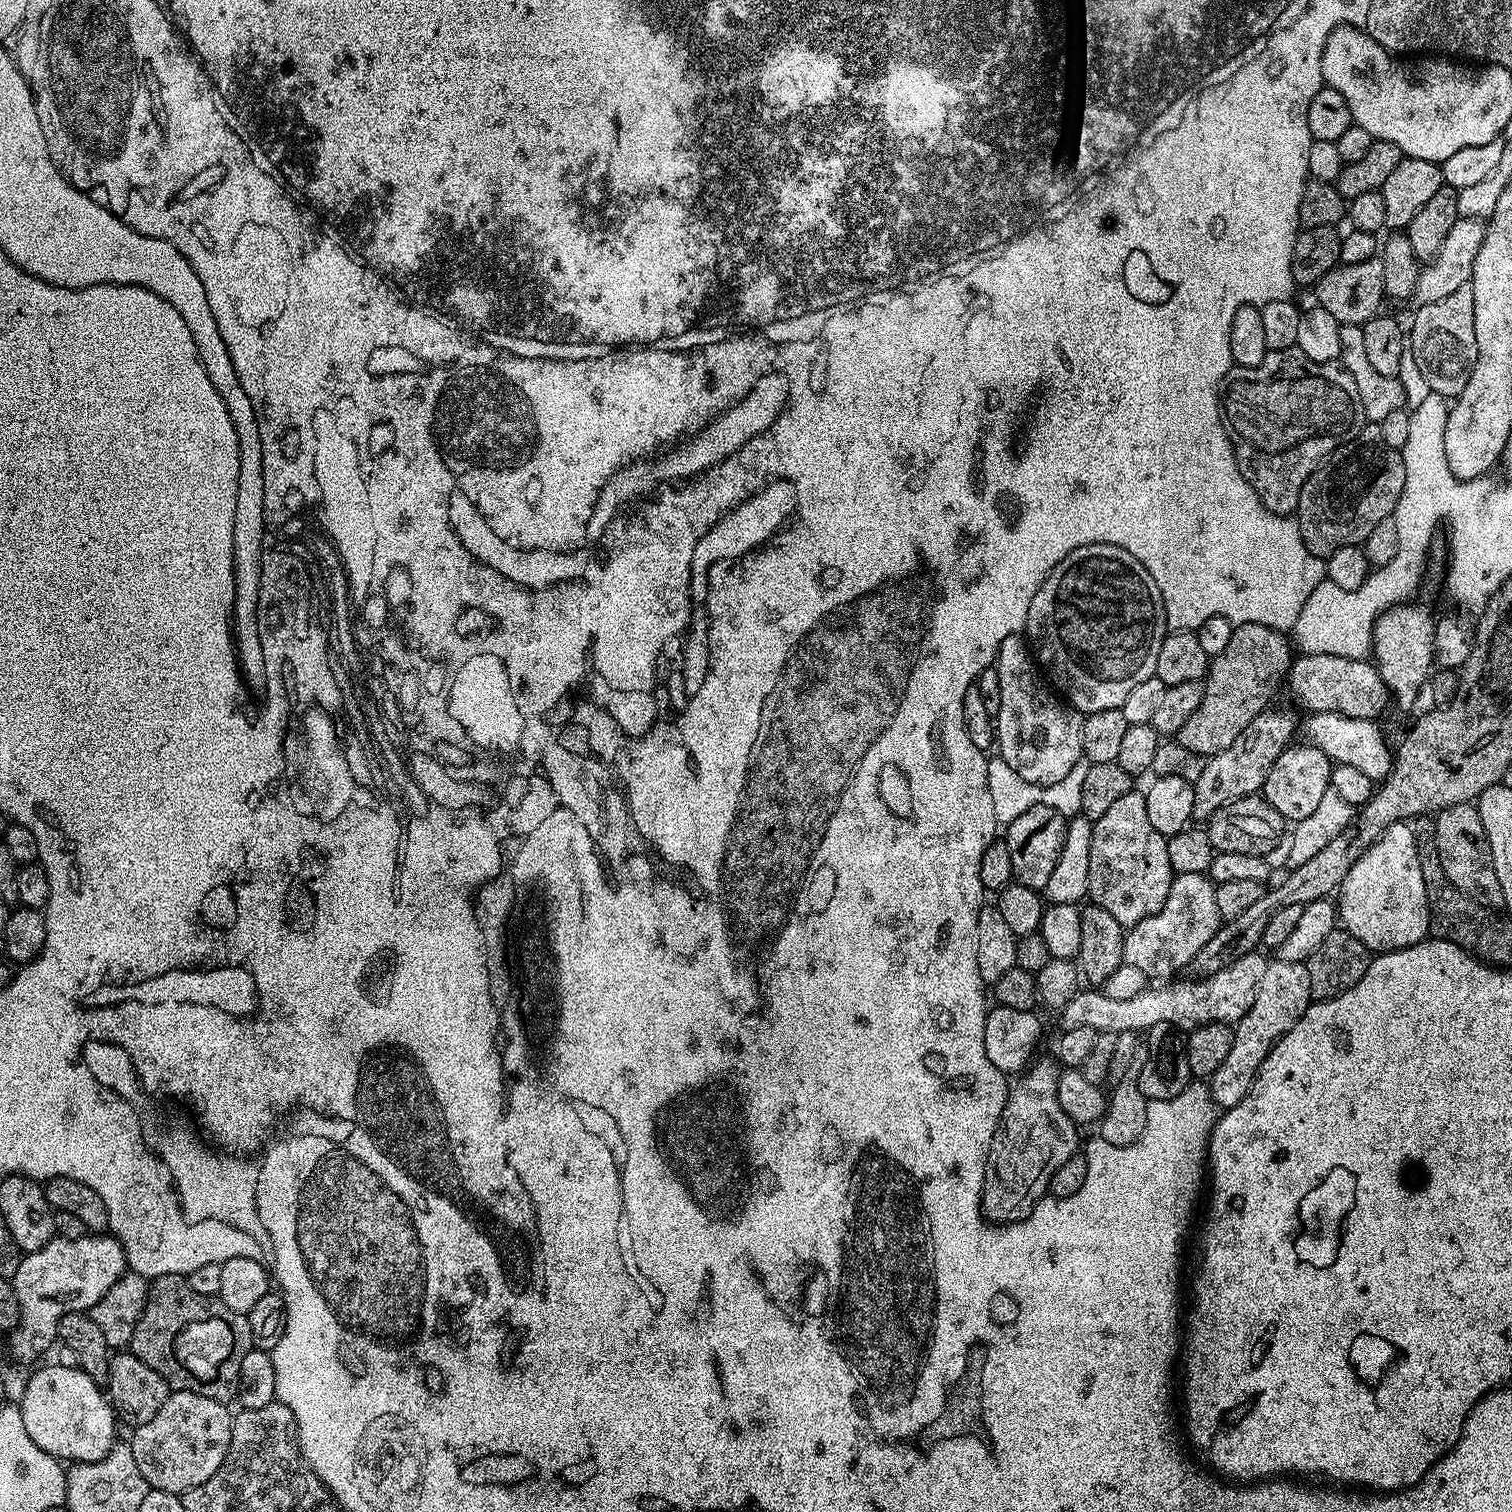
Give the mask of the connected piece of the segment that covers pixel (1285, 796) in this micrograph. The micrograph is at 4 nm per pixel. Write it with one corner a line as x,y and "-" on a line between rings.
1307,742
1293,743
1284,749
1282,754
1270,766
1264,779
1262,798
1285,821
1298,822
1302,818
1310,818
1318,802
1329,792
1332,782
1333,763
1328,756
1322,754
1315,746

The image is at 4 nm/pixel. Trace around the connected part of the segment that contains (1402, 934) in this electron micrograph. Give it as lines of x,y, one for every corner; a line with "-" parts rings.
1407,823
1392,824
1381,836
1366,849
1350,866
1350,874
1340,883
1338,889
1338,920
1343,931
1348,932
1362,946
1366,946
1369,953
1379,954
1393,952
1399,948
1409,948
1425,939
1428,930
1428,895
1422,878
1422,866
1416,850
1416,840
1411,827

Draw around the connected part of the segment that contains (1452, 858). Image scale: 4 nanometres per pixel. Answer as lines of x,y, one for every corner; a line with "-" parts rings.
1475,803
1455,804
1441,808
1435,813
1436,853
1444,871
1444,877
1460,892
1466,892
1481,904
1496,906
1500,904
1498,880
1488,859
1488,843
1484,841
1484,831
1476,813

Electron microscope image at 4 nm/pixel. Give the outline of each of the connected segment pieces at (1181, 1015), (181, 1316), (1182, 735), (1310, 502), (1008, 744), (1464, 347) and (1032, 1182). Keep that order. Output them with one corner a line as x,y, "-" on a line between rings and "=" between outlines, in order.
1249,954
1238,958
1230,966
1218,970
1213,976
1201,976
1199,978
1187,978
1188,980
1177,979
1175,982
1164,982
1161,988
1145,987
1143,992
1134,994
1134,998
1110,998
1104,995
1100,990
1081,990
1066,1002
1064,1008
1059,1009
1060,1016
1059,1027
1063,1030
1074,1030
1078,1026
1086,1026
1094,1030
1097,1034
1101,1032
1136,1032
1141,1033
1155,1026
1163,1020
1167,1024
1172,1024
1181,1030
1191,1030
1202,1026
1203,1024
1217,1023
1235,1025
1237,1020
1241,1020
1246,1014
1246,1010
1252,1004
1252,993
1256,990
1256,981
1264,970
1266,960
1260,957
1260,954
=
155,1277
148,1286
148,1297
146,1306
142,1310
142,1318
138,1322
138,1326
134,1326
134,1337
138,1338
138,1344
140,1340
140,1349
135,1349
134,1355
142,1362
146,1362
146,1366
150,1366
150,1370
162,1374
169,1389
197,1392
206,1398
228,1402
233,1399
228,1392
228,1384
212,1384
212,1388
200,1388
200,1384
192,1384
192,1380
188,1380
188,1376
184,1376
184,1372
180,1372
180,1368
176,1368
176,1360
172,1360
172,1356
168,1356
168,1352
172,1352
172,1332
176,1332
176,1328
180,1328
180,1324
188,1324
188,1320
200,1320
200,1316
204,1316
204,1312
208,1312
208,1308
212,1308
212,1303
216,1299
217,1297
214,1296
194,1294
194,1290
190,1290
185,1277
=
1257,624
1235,625
1230,642
1220,654
1211,657
1208,675
1203,679
1202,702
1198,710
1190,714
1186,726
1176,733
1175,743
1205,758
1226,750
1226,746
1230,746
1230,742
1234,742
1234,738
1238,738
1238,734
1242,734
1242,730
1246,730
1246,726
1250,726
1250,722
1265,711
1272,687
1276,680
1285,679
1293,659
1293,645
1283,631
=
1361,427
1359,432
1345,440
1339,448
1335,448
1302,486
1294,519
1300,526
1305,546
1315,556
1327,558
1330,554
1334,554
1334,550
1342,550
1342,546
1363,545
1370,530
1374,530
1378,522
1389,519
1395,513
1398,498
1402,498
1402,486
1406,486
1403,451
1386,446
1379,427
=
1017,634
1002,642
994,667
1000,695
998,714
994,717
995,751
1027,784
1061,781
1082,757
1084,716
1065,703
1039,675
1028,673
1034,668
1034,653
1023,635
=
1471,283
1458,286
1454,294
1438,298
1438,302
1421,304
1415,309
1416,317
1410,328
1410,360
1416,363
1420,376
1431,391
1445,398
1459,396
1472,373
1478,354
1474,342
1474,294
=
1052,1058
1035,1064
1036,1061
1017,1079
1021,1079
1017,1084
1011,1085
990,1142
980,1210
983,1219
996,1226
1025,1220
1045,1199
1054,1170
1078,1152
1078,1126
1062,1111
1056,1098
1061,1069

